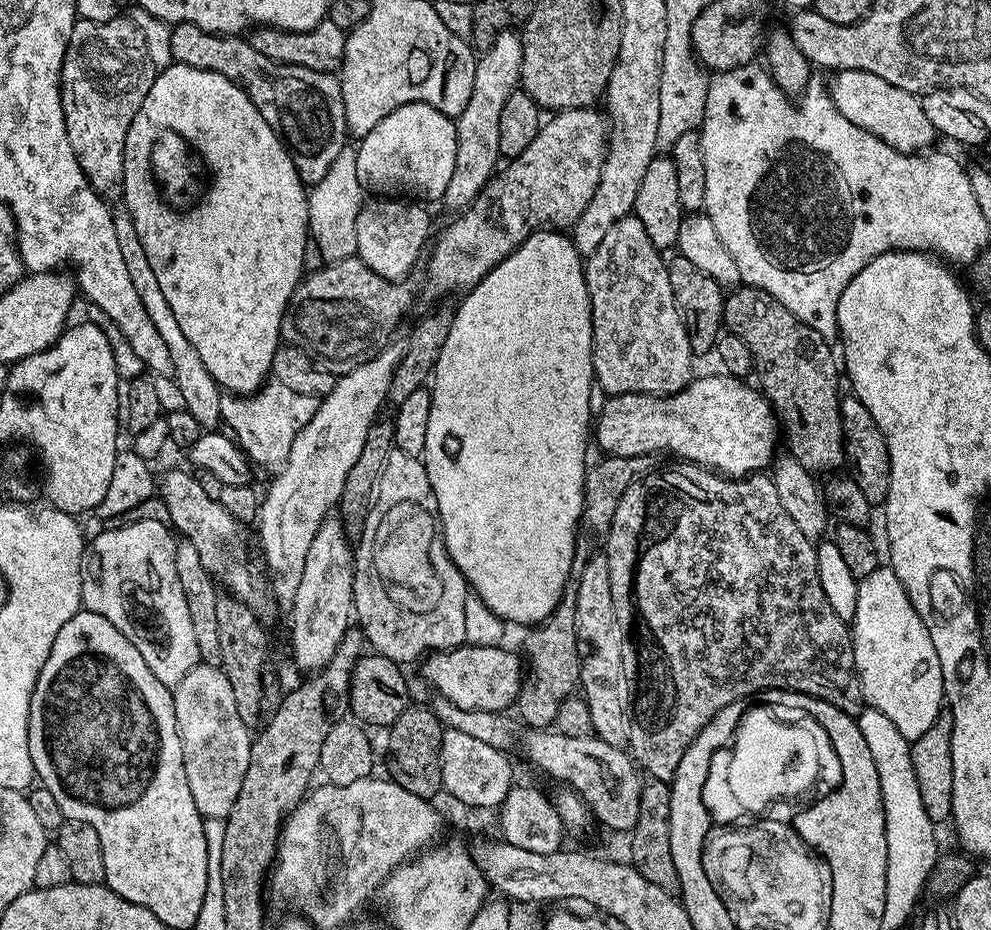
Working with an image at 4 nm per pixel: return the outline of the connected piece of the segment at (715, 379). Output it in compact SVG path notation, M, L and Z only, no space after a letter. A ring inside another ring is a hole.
M727 374L693 379L680 392L680 457L723 477L763 473L777 455L778 416L762 391Z

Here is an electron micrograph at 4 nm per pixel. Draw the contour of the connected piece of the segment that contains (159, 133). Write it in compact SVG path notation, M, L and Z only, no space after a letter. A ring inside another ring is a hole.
M174 62L156 78L154 76L147 89L146 98L140 104L138 114L134 116L134 121L130 124L130 129L127 130L126 142L123 146L123 174L120 183L120 191L122 190L124 196L122 202L128 211L130 225L132 224L138 242L144 252L147 262L145 265L157 277L161 291L178 319L183 334L186 335L186 338L190 340L196 349L198 362L201 366L204 366L203 371L207 375L212 376L220 386L226 386L226 384L263 385L271 373L273 356L280 347L280 326L283 314L295 288L304 276L303 256L305 244L310 236L308 194L305 185L298 178L293 160L290 158L288 151L285 150L278 132L264 120L262 114L260 114L258 108L254 106L244 90L230 82L228 78L223 77L222 74ZM168 130L176 130L186 140L196 142L202 148L202 152L206 154L206 160L208 160L210 170L212 170L212 172L206 174L206 178L202 178L202 180L210 180L212 182L212 184L206 184L206 188L210 190L206 196L194 198L194 186L192 186L194 178L178 178L178 180L174 180L174 178L168 178L166 174L154 174L154 176L160 176L160 178L140 178L140 176L148 176L148 174L140 174L140 168L146 166L144 156L148 156L148 160L152 162L152 144L162 144L160 146L160 154L164 154L162 158L166 158L164 134Z

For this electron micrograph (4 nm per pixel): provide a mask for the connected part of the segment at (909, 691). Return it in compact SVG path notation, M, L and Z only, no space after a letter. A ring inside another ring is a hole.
M879 566L868 577L861 579L859 586L856 617L850 621L850 629L856 674L861 682L865 705L886 714L903 738L916 740L939 718L946 704L938 650L934 650L934 642L930 642L930 634L918 610L914 610L902 582L898 582L898 574L894 574L891 566Z

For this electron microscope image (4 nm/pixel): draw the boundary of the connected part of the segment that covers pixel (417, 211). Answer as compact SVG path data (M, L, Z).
M372 198L364 202L357 216L355 255L375 275L392 281L404 279L417 267L418 261L429 243L428 231L432 228L432 220L424 208L427 207L423 203L409 202L404 198Z

